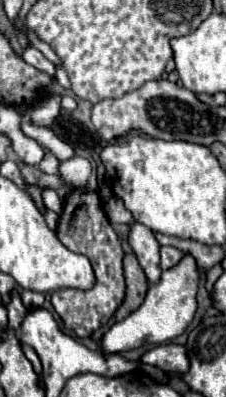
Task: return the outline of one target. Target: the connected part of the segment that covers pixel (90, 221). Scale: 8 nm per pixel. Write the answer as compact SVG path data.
M73 189L63 203L63 213L59 217L57 225L57 237L65 247L69 247L75 253L87 255L95 275L97 283L89 291L79 291L79 289L63 289L55 291L51 295L51 305L57 311L57 315L63 319L65 327L73 331L78 338L87 338L95 329L105 325L111 315L117 311L117 307L125 299L125 277L123 277L123 249L121 243L105 215L105 209L101 205L101 199L97 191L93 189Z

